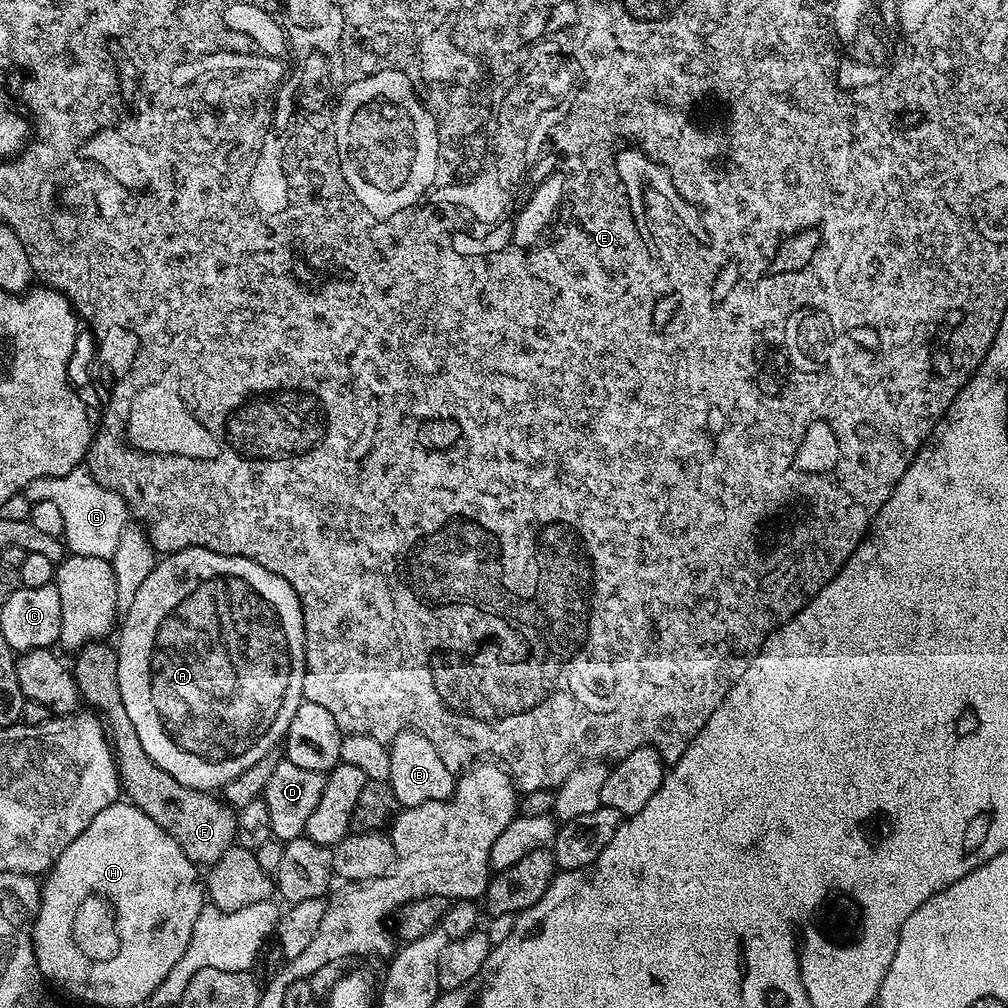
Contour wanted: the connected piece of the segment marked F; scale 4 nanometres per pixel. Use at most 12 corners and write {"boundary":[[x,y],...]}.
{"boundary":[[83,644],[70,664],[100,717],[123,795],[182,846],[217,864],[237,813],[182,786],[146,754],[118,686],[120,654]]}

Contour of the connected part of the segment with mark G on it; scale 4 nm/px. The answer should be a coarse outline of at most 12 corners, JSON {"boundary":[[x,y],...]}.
{"boundary":[[87,467],[42,476],[29,501],[54,502],[67,551],[111,560],[128,505]]}

